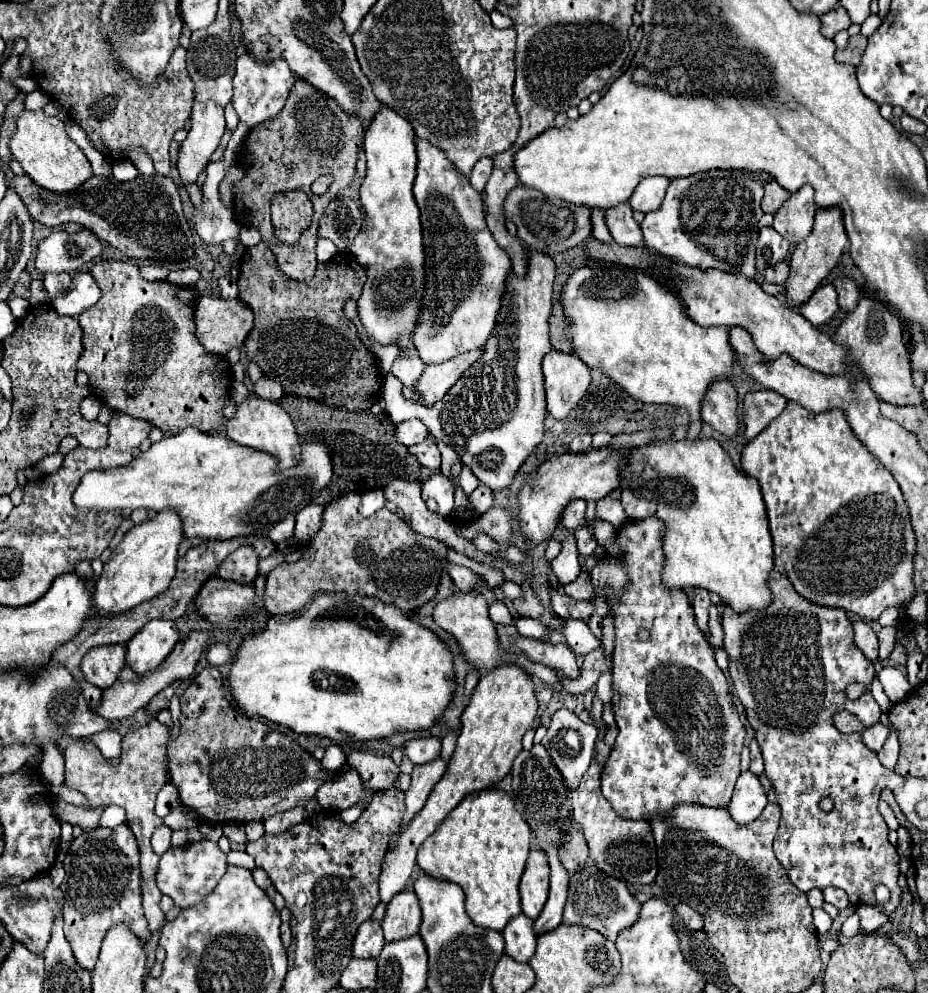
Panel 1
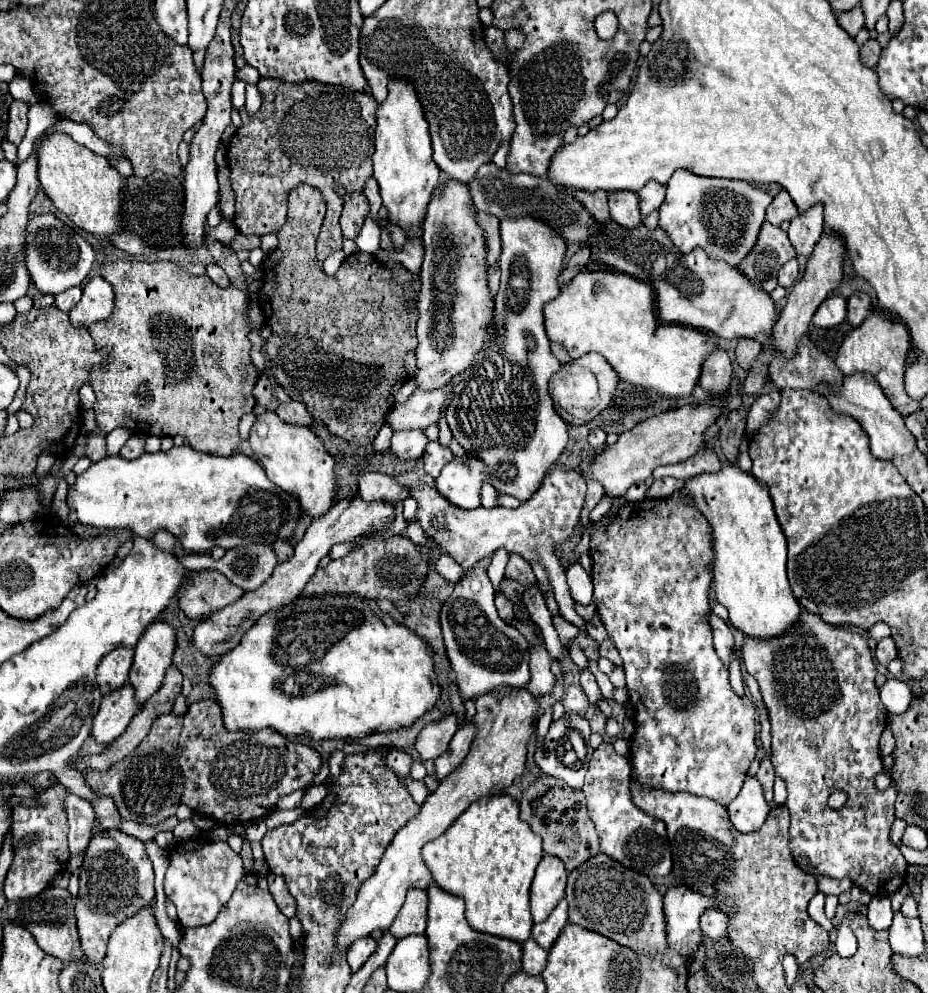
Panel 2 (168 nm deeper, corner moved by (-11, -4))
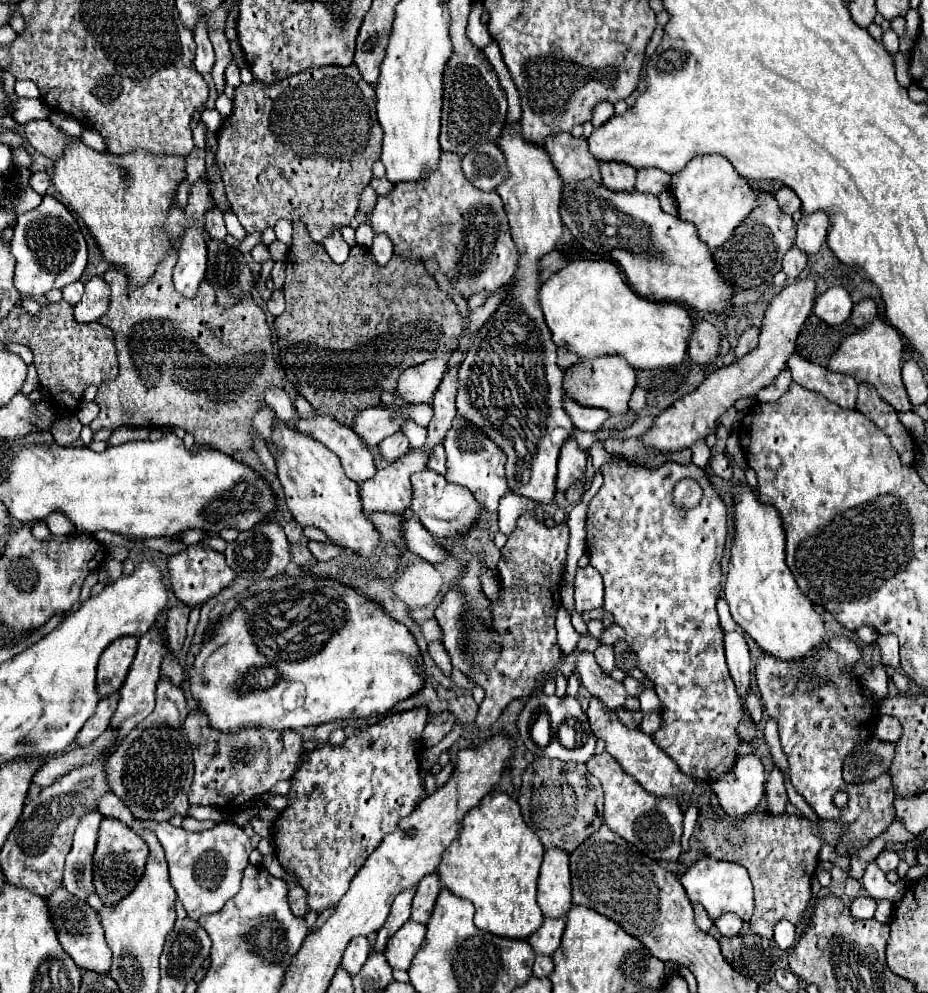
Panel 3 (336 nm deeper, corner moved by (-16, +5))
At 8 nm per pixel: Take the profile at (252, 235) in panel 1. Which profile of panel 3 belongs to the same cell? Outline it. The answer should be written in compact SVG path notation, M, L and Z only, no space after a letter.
M286 219L278 221L278 223L274 225L274 233L276 233L276 239L278 239L278 241L290 245L290 239L292 239L292 223L286 221Z

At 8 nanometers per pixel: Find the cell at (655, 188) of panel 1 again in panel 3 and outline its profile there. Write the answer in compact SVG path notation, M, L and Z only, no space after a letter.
M644 169L638 171L638 179L636 179L636 191L640 193L650 193L650 195L660 195L662 191L668 189L670 183L670 175L658 169Z

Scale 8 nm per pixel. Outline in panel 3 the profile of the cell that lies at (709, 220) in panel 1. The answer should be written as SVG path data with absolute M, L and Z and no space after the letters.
M698 155L688 161L688 165L672 175L670 191L678 203L678 217L696 225L700 239L712 247L720 249L744 223L744 219L760 205L760 191L752 189L748 181L736 173L732 163L720 155Z

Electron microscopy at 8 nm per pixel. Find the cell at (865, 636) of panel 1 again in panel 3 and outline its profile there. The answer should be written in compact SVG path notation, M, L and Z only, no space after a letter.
M880 635L876 639L876 645L880 647L880 655L882 655L882 665L886 667L898 667L898 637L896 635Z

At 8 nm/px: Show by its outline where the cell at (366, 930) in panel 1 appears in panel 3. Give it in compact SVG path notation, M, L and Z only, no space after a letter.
M360 935L348 943L344 959L342 959L342 967L350 975L356 975L362 969L362 965L366 963L368 955L370 955L370 941L368 941L368 937Z

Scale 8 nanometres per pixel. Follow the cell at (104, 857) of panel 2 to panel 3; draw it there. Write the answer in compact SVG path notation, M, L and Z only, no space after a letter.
M102 819L98 831L98 843L94 851L94 887L100 901L106 907L116 905L128 895L128 891L136 887L136 883L144 875L146 859L148 859L146 843L126 823L118 819Z

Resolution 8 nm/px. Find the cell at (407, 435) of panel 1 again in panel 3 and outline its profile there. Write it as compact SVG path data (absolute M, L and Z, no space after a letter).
M398 431L396 435L390 435L388 439L384 439L378 447L380 447L380 453L384 455L384 459L396 461L398 457L402 457L410 451L410 441L402 431Z

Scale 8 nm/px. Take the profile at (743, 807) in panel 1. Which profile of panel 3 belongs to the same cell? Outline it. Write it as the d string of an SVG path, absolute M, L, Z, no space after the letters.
M740 755L736 767L718 783L710 783L718 797L722 811L730 817L744 817L752 813L764 797L766 773L756 755Z

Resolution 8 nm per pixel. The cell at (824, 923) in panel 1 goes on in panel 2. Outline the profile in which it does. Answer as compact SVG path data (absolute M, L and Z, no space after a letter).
M813 898L813 900L809 902L809 916L815 918L827 932L833 930L833 922L831 922L831 920L825 916L825 912L823 912L823 900L821 900L821 898Z

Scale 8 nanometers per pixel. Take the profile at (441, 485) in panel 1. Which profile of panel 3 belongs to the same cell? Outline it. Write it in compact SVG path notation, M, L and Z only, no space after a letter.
M460 417L454 419L452 429L444 437L444 447L448 457L444 477L456 485L468 487L470 493L476 497L476 501L484 503L484 509L490 515L496 515L498 499L508 491L506 477L504 477L504 463L506 463L504 453L482 431L476 431L476 427L472 427L470 423L464 423L464 419Z

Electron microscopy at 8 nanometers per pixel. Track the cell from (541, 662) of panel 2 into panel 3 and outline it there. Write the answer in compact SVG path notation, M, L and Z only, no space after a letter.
M522 515L516 529L502 547L498 577L502 603L492 603L494 627L506 631L488 631L466 607L456 587L452 587L436 607L436 619L444 631L444 647L452 665L486 691L470 737L478 739L502 715L514 699L534 695L548 677L554 677L562 663L562 649L556 639L556 611L560 607L560 577L566 567L568 525L560 523L548 529L532 515Z

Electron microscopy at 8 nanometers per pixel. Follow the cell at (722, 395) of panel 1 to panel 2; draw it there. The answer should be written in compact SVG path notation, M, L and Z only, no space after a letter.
M715 348L715 352L711 352L711 356L703 362L699 386L711 396L721 396L731 386L731 374L733 368L727 352L723 348Z

